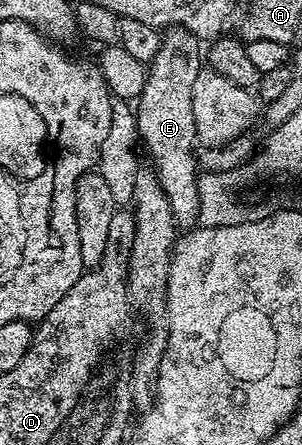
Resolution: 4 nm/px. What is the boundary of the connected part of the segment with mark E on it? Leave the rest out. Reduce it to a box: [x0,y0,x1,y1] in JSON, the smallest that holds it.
[135,27,203,229]

